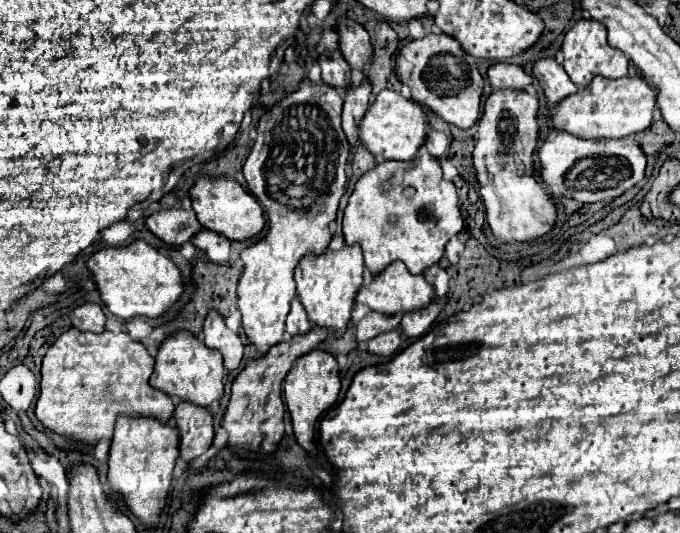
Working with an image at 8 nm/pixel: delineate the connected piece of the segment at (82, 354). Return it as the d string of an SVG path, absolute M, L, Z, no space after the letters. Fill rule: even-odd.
M71 327L57 337L43 357L35 405L37 419L51 431L89 445L95 445L101 437L111 439L117 413L149 415L167 421L175 405L167 393L157 393L157 389L149 385L153 363L145 345L127 333L103 331L97 335Z

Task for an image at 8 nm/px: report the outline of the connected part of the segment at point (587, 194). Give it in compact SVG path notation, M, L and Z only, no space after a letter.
M557 133L555 141L545 139L539 147L539 175L553 197L569 197L581 203L595 203L595 201L611 201L633 185L637 185L645 177L645 155L633 137L625 139L577 139L569 133Z

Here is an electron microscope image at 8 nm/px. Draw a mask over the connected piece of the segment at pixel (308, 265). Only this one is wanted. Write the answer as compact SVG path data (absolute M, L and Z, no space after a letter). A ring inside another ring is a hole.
M343 245L343 249L339 251L327 247L325 253L319 255L307 253L295 269L299 297L293 299L285 331L289 335L303 335L311 329L309 325L311 321L315 325L331 329L335 335L341 335L351 319L351 307L355 303L357 289L363 283L363 273L365 273L365 265L363 265L361 245ZM301 303L305 309L301 309ZM305 311L309 317L305 317Z

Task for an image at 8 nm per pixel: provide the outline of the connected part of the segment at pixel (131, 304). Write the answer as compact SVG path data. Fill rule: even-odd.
M141 239L125 247L99 249L89 257L87 269L91 271L93 281L101 293L101 301L115 317L123 321L133 317L159 317L183 293L181 273L175 263Z

